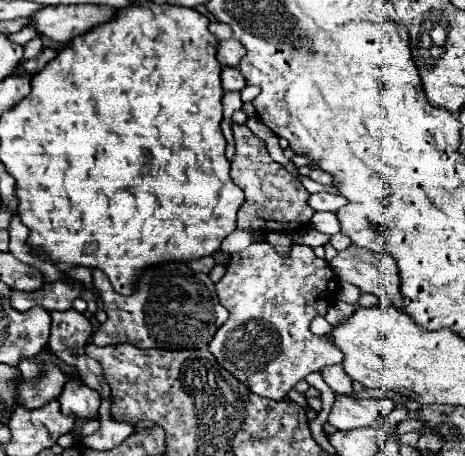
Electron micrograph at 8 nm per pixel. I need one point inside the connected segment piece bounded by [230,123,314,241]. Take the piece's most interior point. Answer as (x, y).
(275, 201)

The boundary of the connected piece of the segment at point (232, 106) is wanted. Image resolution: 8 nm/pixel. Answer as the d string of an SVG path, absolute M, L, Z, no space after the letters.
M224 93L224 99L222 99L222 105L224 105L224 117L232 117L234 111L238 111L244 103L240 99L240 93Z

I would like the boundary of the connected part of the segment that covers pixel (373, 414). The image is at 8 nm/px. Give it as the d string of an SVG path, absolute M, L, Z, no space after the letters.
M336 395L328 423L336 429L348 431L358 427L374 425L380 417L386 417L394 411L394 403L388 397L372 399L354 399L352 395Z

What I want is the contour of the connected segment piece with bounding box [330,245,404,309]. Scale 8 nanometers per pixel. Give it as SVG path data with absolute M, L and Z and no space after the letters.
M350 245L348 249L340 251L332 261L330 267L334 269L338 281L346 281L356 285L362 293L372 293L378 299L390 299L396 309L402 309L402 295L400 295L400 277L398 277L398 267L394 259L388 253L376 253L370 249L362 249L356 245Z

